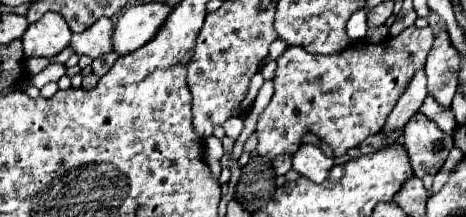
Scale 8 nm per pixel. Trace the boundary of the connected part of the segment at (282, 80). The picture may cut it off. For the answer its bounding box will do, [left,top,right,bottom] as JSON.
[256,28,434,160]

